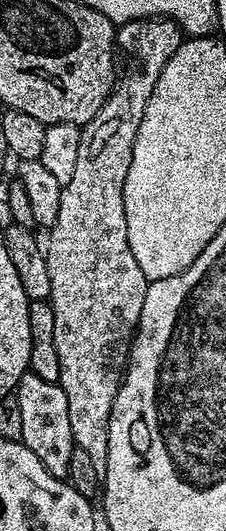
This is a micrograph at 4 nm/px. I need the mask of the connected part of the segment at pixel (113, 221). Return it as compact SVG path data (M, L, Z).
M150 17L142 19L134 19L124 22L118 26L116 31L115 45L120 46L124 50L129 50L132 55L129 56L128 62L132 67L129 68L128 74L124 74L115 79L110 96L106 100L106 104L98 112L98 116L94 116L94 120L87 122L80 131L80 143L78 144L78 161L74 167L74 176L70 176L70 180L64 185L60 192L60 207L58 208L58 216L56 222L50 228L52 234L46 238L46 253L48 256L48 267L50 268L50 301L54 308L54 348L58 348L58 364L60 365L60 386L66 392L66 400L70 404L70 432L74 436L74 440L80 438L76 443L77 450L81 450L84 446L84 438L104 438L104 450L110 452L110 412L114 408L114 400L120 391L120 385L124 382L124 372L128 369L128 356L132 352L132 339L136 332L136 326L140 323L142 316L142 304L146 304L146 292L148 291L149 280L142 272L142 268L138 268L138 260L134 260L134 252L130 248L130 240L126 232L126 208L124 207L124 177L126 172L130 172L130 164L134 156L134 144L138 136L138 128L142 124L142 116L146 112L146 104L150 104L150 92L154 92L154 84L158 80L158 76L162 72L162 68L170 60L170 56L174 56L174 52L180 49L182 41L182 31L172 19L168 17Z

